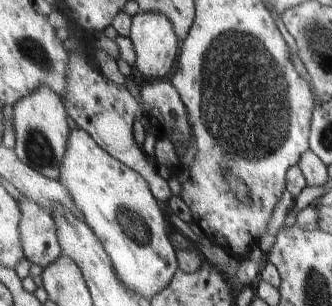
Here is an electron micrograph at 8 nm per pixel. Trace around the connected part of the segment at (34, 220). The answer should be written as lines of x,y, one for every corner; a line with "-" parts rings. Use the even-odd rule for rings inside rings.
32,200
20,202
22,245
28,260
42,269
52,266
63,255
57,225
51,212

